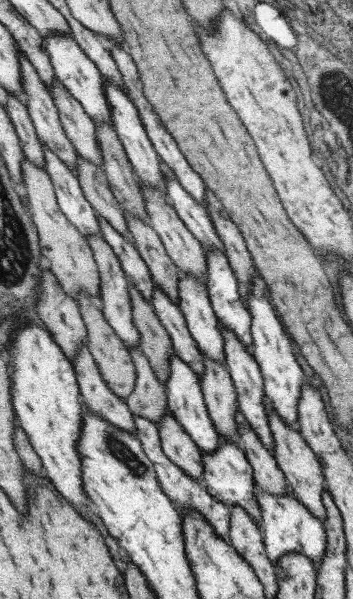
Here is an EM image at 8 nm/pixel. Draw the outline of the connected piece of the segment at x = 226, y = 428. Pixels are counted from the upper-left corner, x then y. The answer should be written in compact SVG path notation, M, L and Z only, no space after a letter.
M203 356L205 372L200 380L204 401L209 416L219 435L233 442L239 442L237 430L238 400L235 385L228 368L219 361Z

